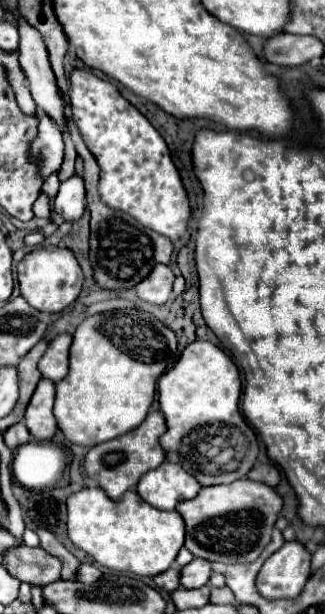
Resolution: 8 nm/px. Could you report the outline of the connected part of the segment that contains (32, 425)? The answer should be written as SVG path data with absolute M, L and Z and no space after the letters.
M41 379L25 411L25 425L29 433L39 441L51 439L57 431L57 421L53 415L53 399L55 399L55 383L51 379Z

